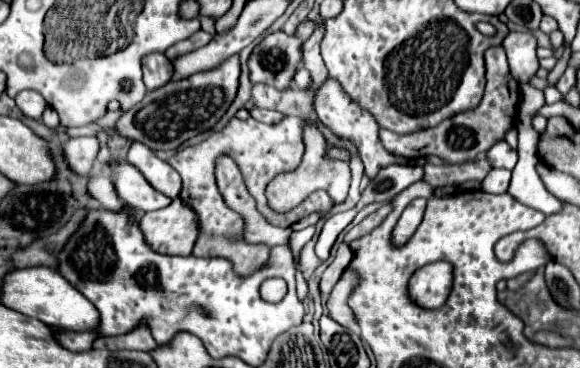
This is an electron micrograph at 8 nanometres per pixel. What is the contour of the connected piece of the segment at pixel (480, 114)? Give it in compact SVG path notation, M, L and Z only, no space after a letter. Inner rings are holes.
M502 46L488 48L484 58L486 58L486 92L484 92L482 102L476 108L460 112L454 118L450 118L448 130L444 130L444 122L442 122L436 128L412 132L406 136L388 132L388 140L384 142L388 152L392 152L396 156L404 156L404 158L420 158L420 156L434 154L434 156L444 158L450 164L462 164L480 152L488 152L496 142L504 140L506 132L510 128L514 128L520 92L518 92L518 88L512 88L510 84L506 84L506 82L516 82L516 80L510 76L510 68L508 68Z

